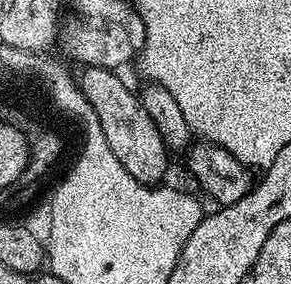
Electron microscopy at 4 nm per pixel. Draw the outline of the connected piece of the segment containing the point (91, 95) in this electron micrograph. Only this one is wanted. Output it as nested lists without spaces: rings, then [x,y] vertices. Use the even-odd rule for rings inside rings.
[[[88,65],[85,71],[78,75],[80,91],[90,101],[94,113],[98,117],[98,125],[102,125],[104,143],[110,145],[110,153],[122,161],[122,169],[130,173],[140,183],[156,185],[168,171],[168,146],[158,134],[158,125],[150,121],[150,113],[142,109],[142,101],[135,90],[131,91],[114,72],[108,71],[104,65]]]

